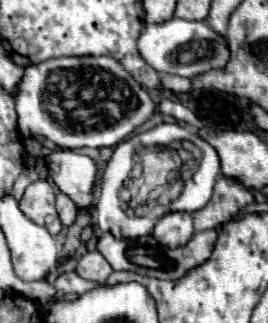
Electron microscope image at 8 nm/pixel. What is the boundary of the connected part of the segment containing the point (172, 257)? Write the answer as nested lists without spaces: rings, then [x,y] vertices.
[[[204,230],[204,232],[196,232],[192,236],[192,240],[184,246],[166,248],[166,246],[158,244],[152,236],[142,236],[136,240],[126,240],[126,238],[116,240],[110,232],[104,232],[98,240],[98,250],[108,260],[112,270],[128,270],[128,272],[136,272],[140,276],[152,276],[152,278],[160,278],[160,280],[180,280],[190,270],[202,266],[212,256],[216,238],[218,238],[216,230]]]

